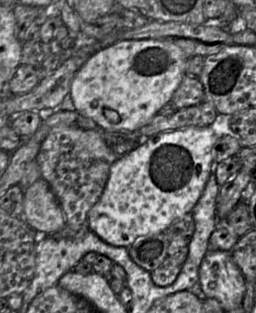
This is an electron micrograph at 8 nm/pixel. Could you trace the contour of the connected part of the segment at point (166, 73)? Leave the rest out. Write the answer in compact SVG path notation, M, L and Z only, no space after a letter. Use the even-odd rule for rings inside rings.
M155 39L120 40L98 49L75 73L69 96L74 109L81 115L91 118L100 129L112 131L138 131L148 124L158 110L172 101L179 87L186 64L190 58L172 42Z

